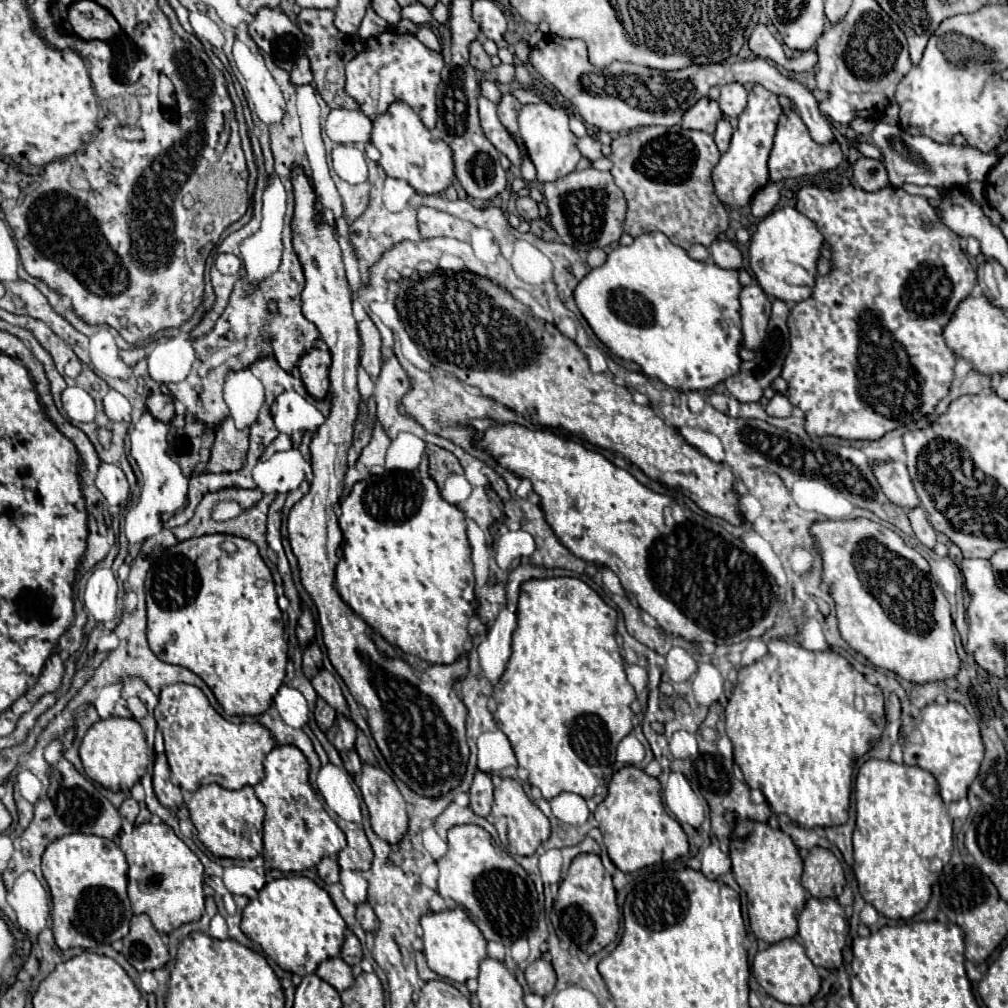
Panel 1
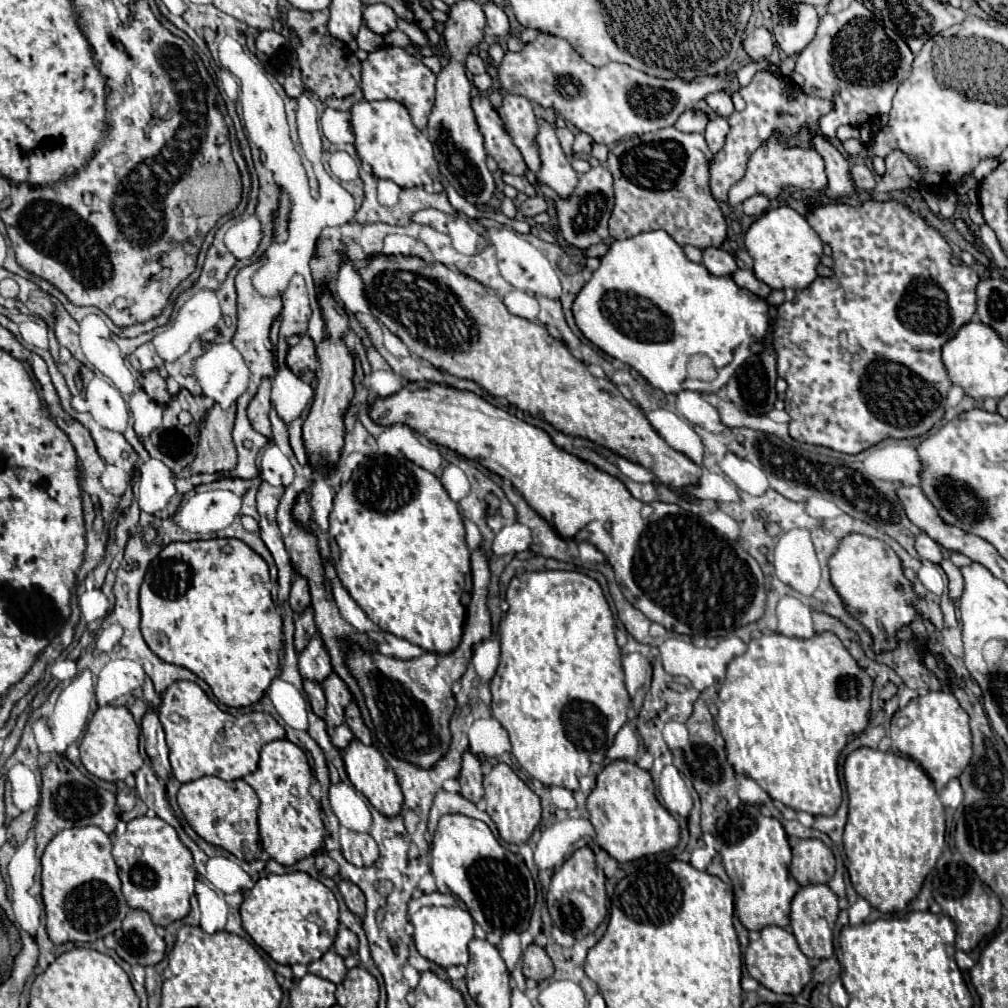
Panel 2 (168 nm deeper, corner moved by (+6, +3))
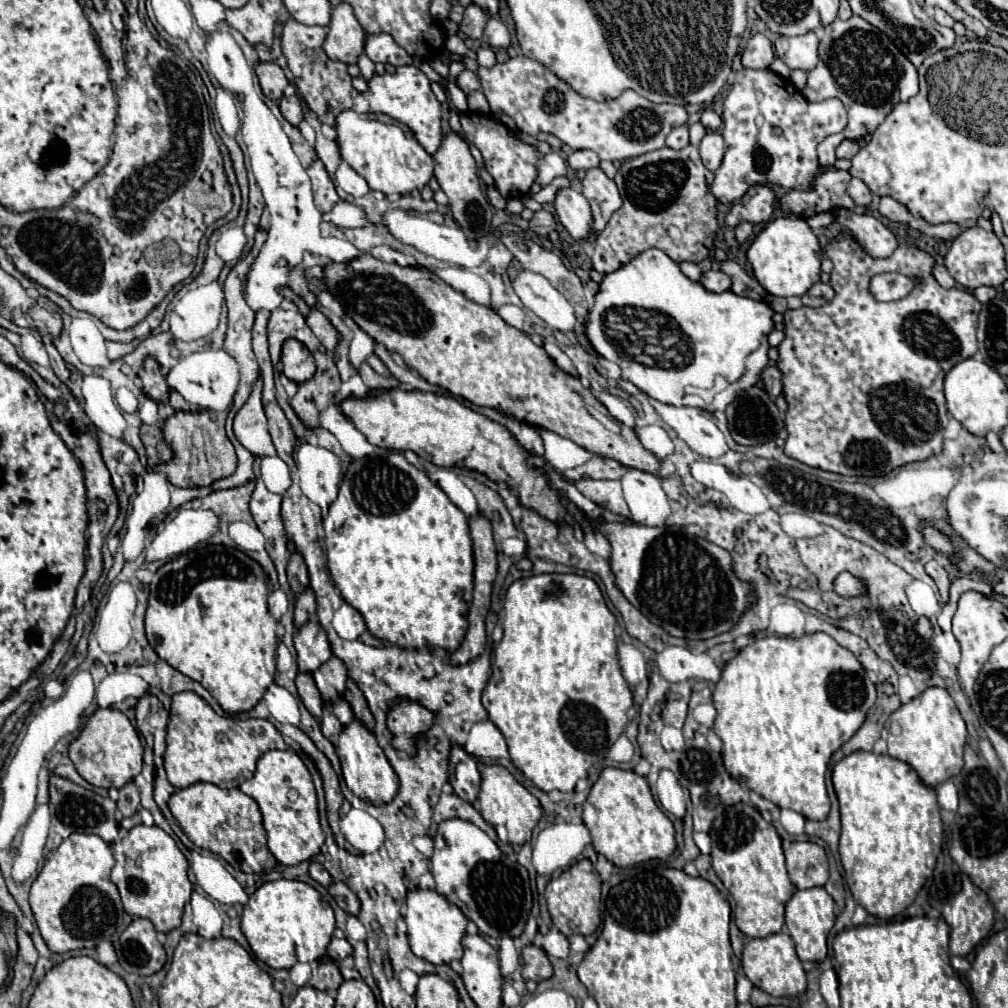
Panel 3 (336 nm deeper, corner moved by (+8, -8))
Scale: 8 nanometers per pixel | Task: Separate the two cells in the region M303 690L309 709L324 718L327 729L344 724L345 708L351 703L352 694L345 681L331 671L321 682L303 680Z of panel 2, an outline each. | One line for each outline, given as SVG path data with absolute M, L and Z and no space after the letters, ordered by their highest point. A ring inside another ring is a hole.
M331 671L329 676L320 683L326 699L324 720L327 729L330 730L344 724L345 708L351 703L353 697L345 681L334 671Z
M303 680L303 690L308 699L309 709L319 718L326 715L326 699L321 683L314 680Z

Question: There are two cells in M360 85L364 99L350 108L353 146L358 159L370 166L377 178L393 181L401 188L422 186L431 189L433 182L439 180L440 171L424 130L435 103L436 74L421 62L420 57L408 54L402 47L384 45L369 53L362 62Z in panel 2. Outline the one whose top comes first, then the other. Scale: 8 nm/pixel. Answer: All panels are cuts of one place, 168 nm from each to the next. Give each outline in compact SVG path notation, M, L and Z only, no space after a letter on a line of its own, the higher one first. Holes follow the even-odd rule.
M384 45L369 53L362 62L360 85L364 100L395 100L407 108L418 130L427 128L436 98L436 74L421 62L420 57L408 54L402 47Z
M385 99L379 101L361 100L350 108L351 127L358 159L370 166L377 178L395 182L401 188L422 186L432 188L439 180L440 171L434 156L433 146L426 133L418 130L411 116L399 102Z

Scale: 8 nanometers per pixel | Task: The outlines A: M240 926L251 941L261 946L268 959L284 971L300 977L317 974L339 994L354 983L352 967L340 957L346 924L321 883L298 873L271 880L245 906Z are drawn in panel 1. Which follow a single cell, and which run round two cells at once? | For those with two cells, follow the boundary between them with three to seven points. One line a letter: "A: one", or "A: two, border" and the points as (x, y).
A: two, border (339, 956), (326, 958), (314, 970), (315, 973)

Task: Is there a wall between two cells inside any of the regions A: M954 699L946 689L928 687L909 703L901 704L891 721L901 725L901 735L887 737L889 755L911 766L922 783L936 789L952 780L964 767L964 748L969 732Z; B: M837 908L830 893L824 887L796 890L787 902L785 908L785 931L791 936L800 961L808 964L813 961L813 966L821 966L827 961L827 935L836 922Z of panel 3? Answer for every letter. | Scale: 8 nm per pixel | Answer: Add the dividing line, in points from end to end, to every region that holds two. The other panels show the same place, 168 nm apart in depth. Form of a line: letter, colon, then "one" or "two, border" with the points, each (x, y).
A: one
B: one

